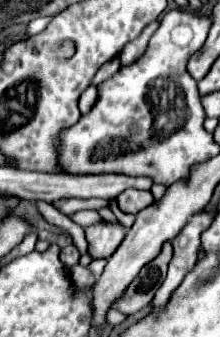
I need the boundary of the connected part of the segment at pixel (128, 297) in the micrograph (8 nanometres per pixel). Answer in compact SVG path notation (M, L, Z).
M165 243L161 253L141 269L141 273L129 283L129 289L125 289L125 293L111 307L121 311L123 315L133 315L143 307L147 307L153 301L157 287L165 279L171 255L173 247L171 243Z

